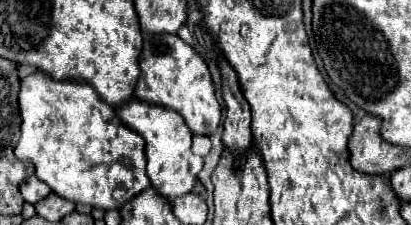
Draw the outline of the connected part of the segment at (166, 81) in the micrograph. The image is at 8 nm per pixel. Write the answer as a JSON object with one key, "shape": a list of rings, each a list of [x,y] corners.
{"shape":[[[143,34],[143,48],[139,56],[139,80],[135,96],[149,104],[159,104],[179,112],[193,134],[211,134],[221,120],[221,106],[215,98],[209,68],[205,60],[175,34]]]}

